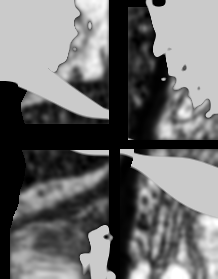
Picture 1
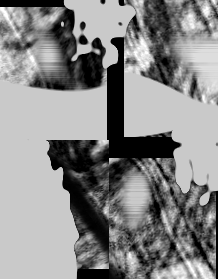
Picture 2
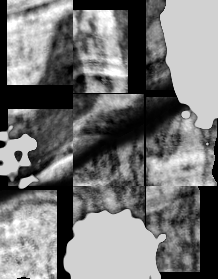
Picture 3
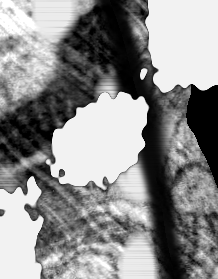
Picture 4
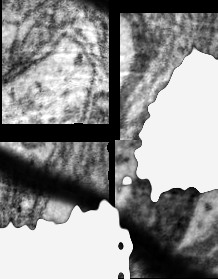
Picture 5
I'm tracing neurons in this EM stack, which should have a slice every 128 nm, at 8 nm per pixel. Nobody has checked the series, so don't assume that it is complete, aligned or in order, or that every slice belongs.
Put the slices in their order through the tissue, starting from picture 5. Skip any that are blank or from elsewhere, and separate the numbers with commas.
5, 1, 4, 2, 3

